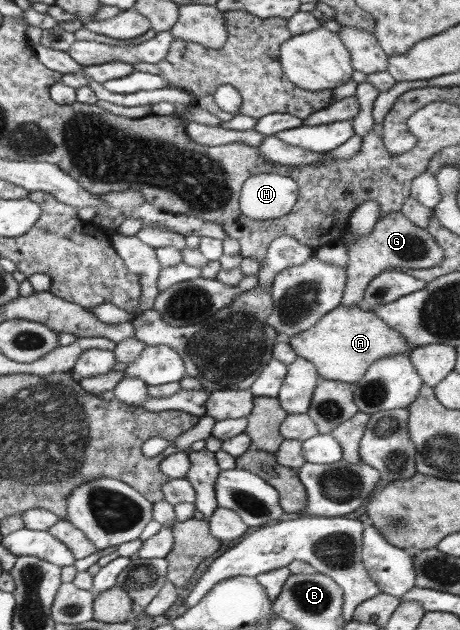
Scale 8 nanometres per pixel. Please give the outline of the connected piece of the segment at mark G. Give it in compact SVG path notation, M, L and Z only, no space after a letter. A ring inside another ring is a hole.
M400 210L379 218L373 230L367 236L352 234L348 229L341 238L343 244L348 243L346 250L349 256L347 264L347 284L340 306L358 307L363 301L363 294L369 282L384 272L396 267L407 269L429 269L439 266L444 252L439 243L429 234L415 226ZM355 240L355 243L353 243ZM351 242L351 244L350 244Z

